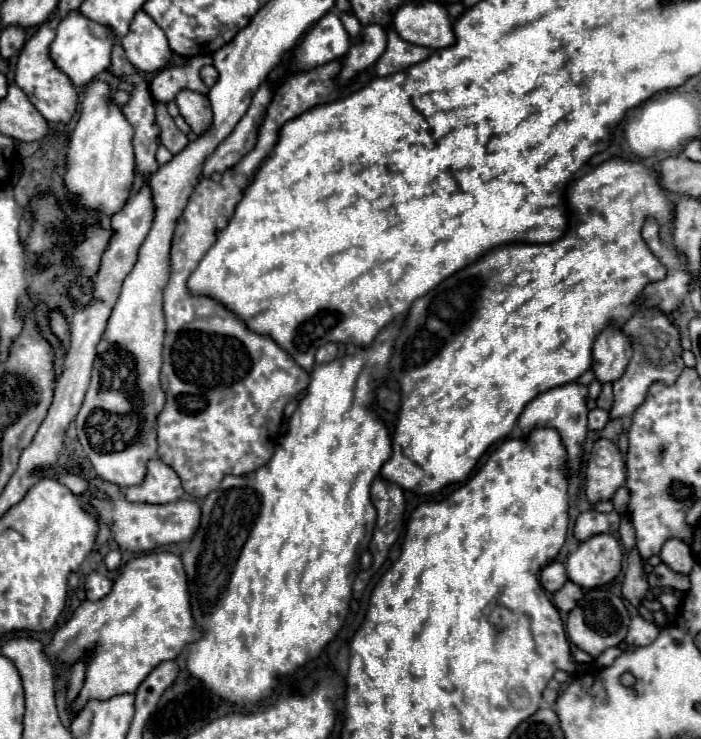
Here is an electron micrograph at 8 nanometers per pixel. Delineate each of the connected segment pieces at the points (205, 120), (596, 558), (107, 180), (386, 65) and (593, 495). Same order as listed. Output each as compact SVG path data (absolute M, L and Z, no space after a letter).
M182 90L176 96L180 114L186 118L186 122L190 124L190 128L194 130L194 134L204 134L210 130L212 126L212 108L206 96L192 92L192 90Z
M596 534L582 542L566 560L568 578L580 588L612 582L622 568L622 548L612 534Z
M92 80L86 84L80 118L68 144L68 170L64 178L66 188L74 198L78 198L80 206L112 216L126 204L134 180L132 136L132 124L122 114L122 108L112 104L110 84L102 80Z
M388 30L388 46L386 52L378 58L374 66L376 76L388 76L400 70L406 70L412 64L418 64L430 56L430 48L410 44L402 40L394 30Z
M600 438L596 440L590 460L588 460L588 468L586 468L586 496L592 504L604 502L604 500L612 500L612 496L616 494L616 490L626 482L626 464L624 458L620 454L620 450L616 448L614 442Z

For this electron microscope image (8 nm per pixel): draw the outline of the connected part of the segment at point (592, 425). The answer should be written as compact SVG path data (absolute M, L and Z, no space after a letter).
M594 408L594 410L590 410L590 414L588 414L588 428L590 428L590 430L602 430L608 420L610 420L610 414L608 414L606 410Z

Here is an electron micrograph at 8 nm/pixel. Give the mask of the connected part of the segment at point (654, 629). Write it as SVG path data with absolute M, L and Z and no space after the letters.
M634 616L630 620L630 628L628 628L628 636L626 636L626 644L632 644L632 646L648 646L652 644L652 640L656 640L660 628L642 618L642 616Z

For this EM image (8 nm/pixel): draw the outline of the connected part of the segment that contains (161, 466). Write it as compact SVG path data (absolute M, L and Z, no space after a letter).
M162 460L148 462L146 480L140 486L126 488L124 496L130 502L144 502L144 504L168 504L174 500L184 498L184 488L180 484L178 474L166 466Z

